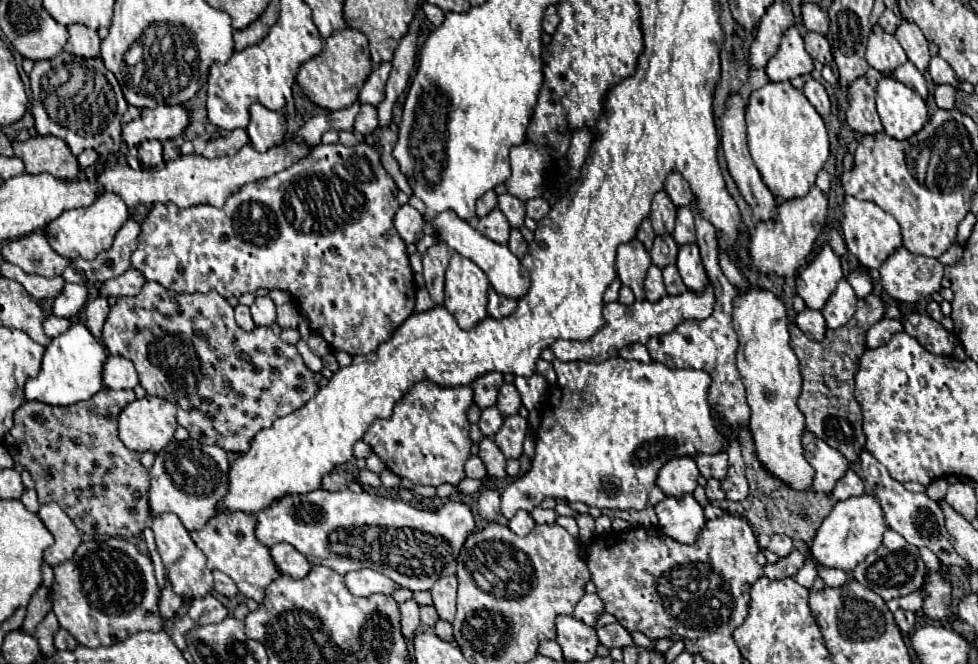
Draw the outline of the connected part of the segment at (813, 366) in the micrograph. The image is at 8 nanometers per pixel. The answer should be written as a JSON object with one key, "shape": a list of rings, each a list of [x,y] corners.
{"shape":[[[870,293],[868,297],[858,299],[856,313],[846,325],[826,331],[824,341],[810,341],[796,325],[790,325],[790,345],[800,361],[802,375],[802,395],[798,399],[798,407],[806,417],[806,429],[840,451],[850,463],[860,463],[860,451],[864,449],[866,441],[862,429],[862,413],[854,399],[854,375],[866,351],[866,331],[878,323],[884,313],[886,307],[882,299]]]}

